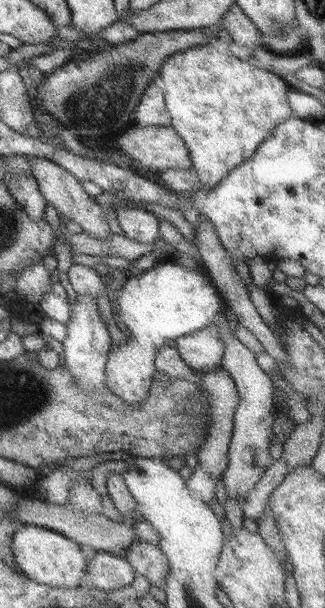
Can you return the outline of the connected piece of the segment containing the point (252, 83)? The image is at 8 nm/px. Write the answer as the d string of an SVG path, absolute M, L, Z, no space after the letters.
M211 44L191 47L166 58L158 82L163 89L171 127L185 142L185 149L191 155L191 170L197 173L203 191L211 191L223 177L250 160L273 130L293 117L287 96L291 86L284 79Z

